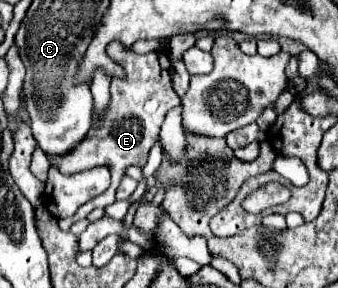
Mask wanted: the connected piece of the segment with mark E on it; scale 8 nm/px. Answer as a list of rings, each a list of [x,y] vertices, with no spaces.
[[[169,39],[161,40],[160,50],[144,54],[132,54],[128,48],[124,48],[120,42],[110,42],[106,52],[108,56],[124,68],[124,78],[112,78],[110,84],[110,104],[106,110],[100,114],[100,126],[90,128],[88,136],[78,142],[70,152],[50,158],[50,164],[56,166],[62,174],[64,172],[82,172],[86,168],[94,166],[108,166],[111,173],[111,184],[109,188],[100,196],[89,200],[82,205],[74,216],[65,219],[59,219],[58,225],[62,231],[68,232],[70,226],[85,219],[96,208],[102,208],[113,204],[116,200],[115,194],[120,180],[126,174],[128,166],[146,166],[148,152],[158,140],[158,130],[166,118],[166,114],[180,104],[178,94],[172,88],[170,74],[164,74],[166,68],[166,58],[162,58],[160,66],[160,56],[164,56],[164,48],[168,46]]]

